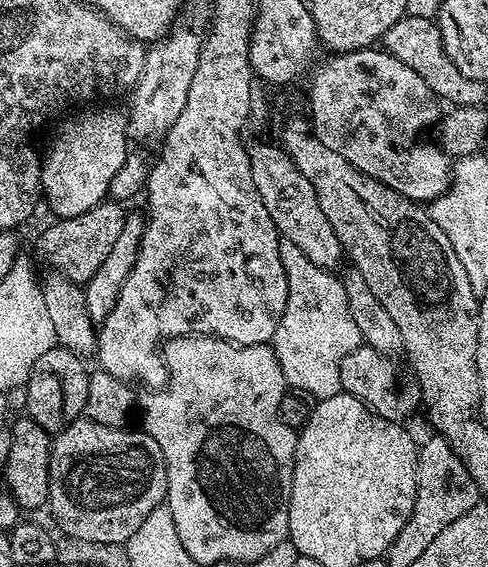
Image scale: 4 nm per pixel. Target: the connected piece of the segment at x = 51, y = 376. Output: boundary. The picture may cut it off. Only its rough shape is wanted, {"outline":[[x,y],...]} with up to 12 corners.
{"outline":[[71,349],[36,359],[25,416],[48,434],[86,412],[90,373]]}

